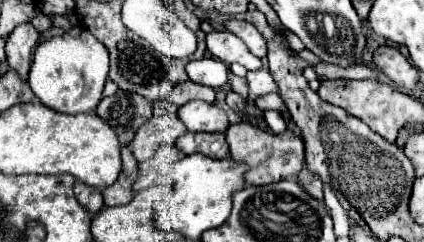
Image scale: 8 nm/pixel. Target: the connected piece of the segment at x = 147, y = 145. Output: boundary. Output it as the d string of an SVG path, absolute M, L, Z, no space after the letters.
M176 112L154 116L138 128L132 140L132 154L138 162L144 162L152 158L162 144L174 144L186 132L188 130Z

